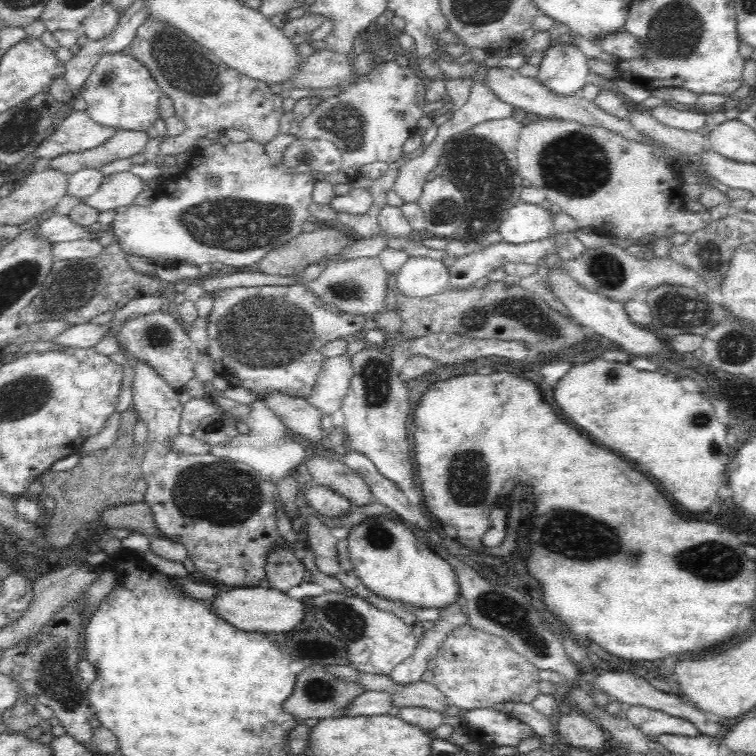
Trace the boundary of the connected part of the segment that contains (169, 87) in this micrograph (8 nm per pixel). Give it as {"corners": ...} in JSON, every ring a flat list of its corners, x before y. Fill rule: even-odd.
{"corners":[[147,17,131,42,130,52,152,73,160,90,173,100,175,114,185,122,182,134,167,138,159,146,164,157,190,153,196,140,208,132,239,128,248,134,250,140,262,144,278,135,278,120,284,112,283,98,272,93,266,82,254,80,226,66,210,50,174,27]]}

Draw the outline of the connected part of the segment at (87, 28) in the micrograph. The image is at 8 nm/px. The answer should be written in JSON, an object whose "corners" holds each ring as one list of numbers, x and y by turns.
{"corners":[[104,2,94,8,84,18,80,26,80,31,86,36,88,41,95,41,110,34,119,21,119,18,119,12,110,3]]}

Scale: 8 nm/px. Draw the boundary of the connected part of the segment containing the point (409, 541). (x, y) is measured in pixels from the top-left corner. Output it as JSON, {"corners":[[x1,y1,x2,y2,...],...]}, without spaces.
{"corners":[[370,517,350,529,348,554,356,575,374,595,414,608,443,609,462,596,459,577,446,557,434,553,426,541,416,537,398,519]]}

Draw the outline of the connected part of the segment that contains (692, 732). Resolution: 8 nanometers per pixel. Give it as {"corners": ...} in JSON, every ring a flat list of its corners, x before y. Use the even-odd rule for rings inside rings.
{"corners":[[627,706,622,716,644,735,651,735,654,738,660,734,674,734,687,738,702,736,692,722,661,710,652,710,645,706]]}

